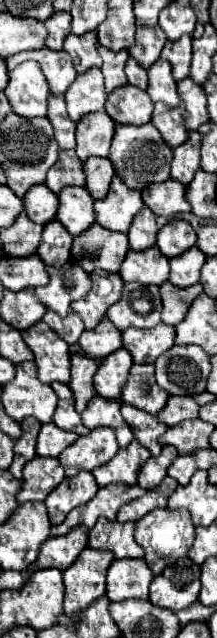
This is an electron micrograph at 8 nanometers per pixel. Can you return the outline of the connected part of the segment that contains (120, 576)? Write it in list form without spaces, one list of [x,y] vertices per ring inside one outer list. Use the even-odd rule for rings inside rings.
[[[114,560],[108,568],[106,596],[112,602],[124,602],[128,598],[148,598],[148,586],[154,574],[144,560]]]

